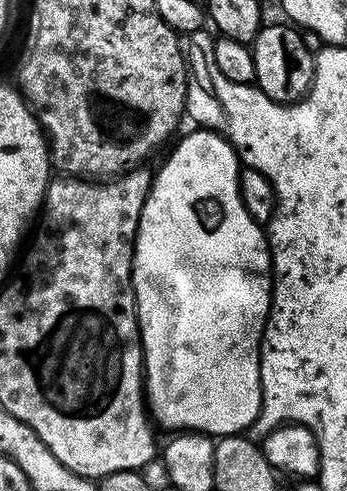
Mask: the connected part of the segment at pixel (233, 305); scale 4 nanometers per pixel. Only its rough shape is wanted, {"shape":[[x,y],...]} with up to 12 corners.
{"shape":[[228,140],[148,189],[133,296],[148,411],[261,415],[271,253]]}

